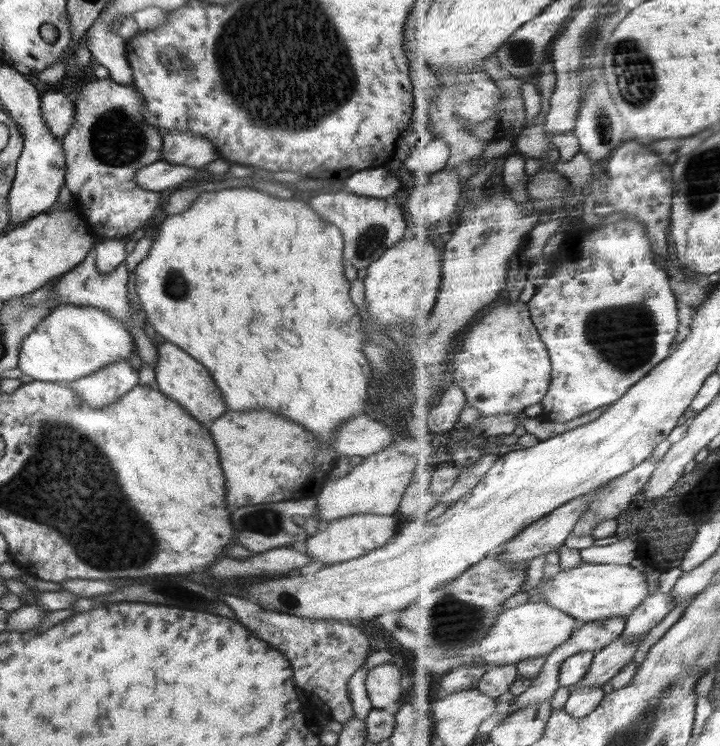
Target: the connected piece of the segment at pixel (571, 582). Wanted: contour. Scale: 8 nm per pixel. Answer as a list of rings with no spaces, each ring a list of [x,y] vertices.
[[[582,561],[569,571],[560,571],[552,576],[551,581],[544,582],[540,594],[544,601],[564,609],[580,622],[615,618],[615,616],[630,617],[650,597],[650,575],[640,572],[629,564],[596,564]]]

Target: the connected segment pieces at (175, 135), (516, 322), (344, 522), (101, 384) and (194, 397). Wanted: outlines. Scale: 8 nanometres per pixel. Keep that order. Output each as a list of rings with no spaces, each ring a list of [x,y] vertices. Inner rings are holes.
[[[166,130],[162,135],[161,160],[170,164],[200,169],[220,157],[214,144],[207,138],[181,130]]]
[[[511,300],[498,305],[484,315],[476,326],[472,326],[470,332],[466,332],[466,336],[463,336],[462,342],[458,344],[450,376],[451,382],[460,385],[466,391],[469,406],[477,408],[484,416],[520,414],[526,408],[542,403],[553,384],[553,358],[533,321],[529,303]]]
[[[362,513],[352,516],[343,516],[341,519],[322,522],[322,527],[314,536],[306,540],[308,553],[313,561],[324,564],[346,562],[364,556],[366,553],[383,547],[389,539],[397,534],[402,519],[398,515],[378,516],[374,513]]]
[[[128,359],[119,360],[114,364],[109,364],[100,370],[94,372],[90,376],[85,376],[83,379],[73,380],[69,387],[92,408],[104,408],[110,406],[113,402],[116,402],[123,394],[126,394],[129,390],[132,390],[139,381],[139,371],[136,371],[130,365]]]
[[[168,341],[160,344],[157,351],[158,360],[154,367],[156,388],[162,394],[170,400],[175,400],[202,424],[210,424],[225,414],[228,408],[224,404],[222,392],[218,392],[218,386],[214,384],[214,380],[210,380],[210,374],[206,372],[206,368],[202,368],[202,364],[198,364],[198,360],[194,360],[190,354]]]

